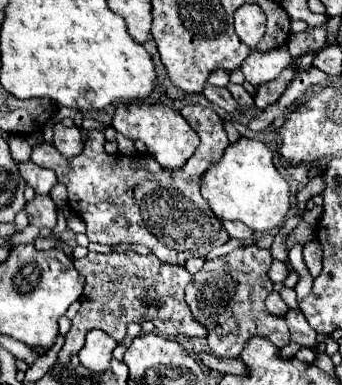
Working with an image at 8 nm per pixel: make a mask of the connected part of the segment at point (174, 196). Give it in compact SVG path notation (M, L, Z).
M185 105L181 109L181 115L187 119L187 123L195 129L199 135L201 143L193 157L183 167L177 169L165 169L161 167L153 155L149 153L137 153L137 155L107 155L103 149L105 137L99 131L89 131L89 141L85 143L81 155L77 157L63 157L51 143L37 145L33 149L31 161L37 163L39 167L51 169L57 175L57 181L67 187L67 197L69 197L69 207L75 211L87 225L87 237L89 241L95 243L105 243L105 245L117 245L117 243L141 243L147 249L151 249L161 261L171 263L171 265L183 265L189 257L205 257L213 247L219 247L229 241L229 235L221 227L221 221L213 215L211 207L199 193L199 177L205 169L209 169L217 159L221 159L225 147L229 145L229 139L223 131L223 121L221 117L211 109L203 105Z

